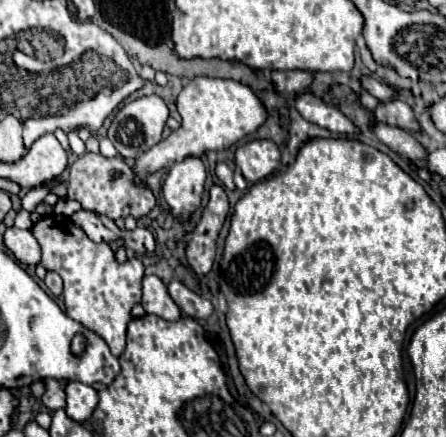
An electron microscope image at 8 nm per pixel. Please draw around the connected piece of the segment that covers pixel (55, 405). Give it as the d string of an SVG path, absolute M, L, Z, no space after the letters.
M44 379L44 395L42 395L42 403L50 409L50 411L56 411L56 409L62 409L66 405L66 393L62 389L62 383L58 379Z

